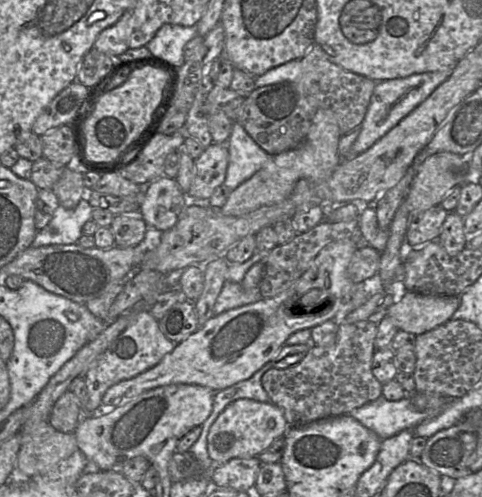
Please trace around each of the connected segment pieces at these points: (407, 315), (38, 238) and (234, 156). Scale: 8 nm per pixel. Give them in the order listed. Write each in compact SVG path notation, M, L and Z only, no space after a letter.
M407 292L386 315L398 330L418 336L449 321L458 307L458 296Z
M82 199L72 209L58 205L50 222L36 232L31 247L77 243L82 235L83 225L92 219L91 213L92 206L86 199Z
M237 121L232 124L226 144L228 165L223 185L230 190L234 190L253 176L272 157L251 138Z

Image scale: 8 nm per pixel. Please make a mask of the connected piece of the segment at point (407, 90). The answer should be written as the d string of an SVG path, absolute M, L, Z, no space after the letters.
M454 67L435 72L413 74L405 78L376 82L368 110L361 124L360 134L351 147L350 157L356 157L366 151L395 127L404 117L426 100L440 84L450 77Z

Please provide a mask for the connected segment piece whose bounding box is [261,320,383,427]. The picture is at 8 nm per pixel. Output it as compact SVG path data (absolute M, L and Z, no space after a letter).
M370 321L351 324L339 322L337 340L334 345L329 347L313 345L300 362L284 369L271 368L262 376L262 386L268 393L271 402L283 411L290 427L349 414L352 410L372 402L382 395L383 384L372 373L376 335L377 325Z

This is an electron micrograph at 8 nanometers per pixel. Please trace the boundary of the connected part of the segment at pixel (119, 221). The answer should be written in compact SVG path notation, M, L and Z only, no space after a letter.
M140 212L115 215L109 228L117 247L132 247L141 243L148 231Z

